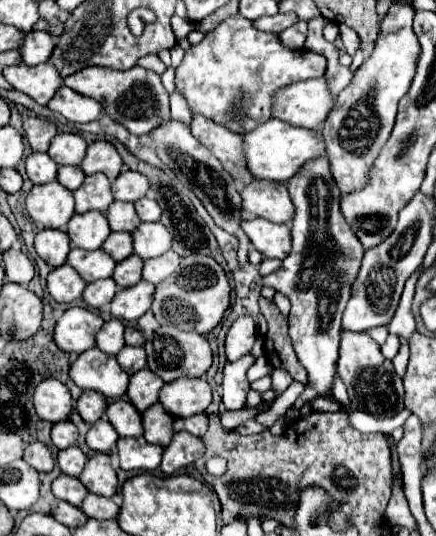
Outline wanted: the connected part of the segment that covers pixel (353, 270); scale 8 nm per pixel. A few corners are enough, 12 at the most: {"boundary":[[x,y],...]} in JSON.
{"boundary":[[326,156],[292,176],[292,250],[264,286],[292,304],[308,384],[332,394],[364,248]]}

